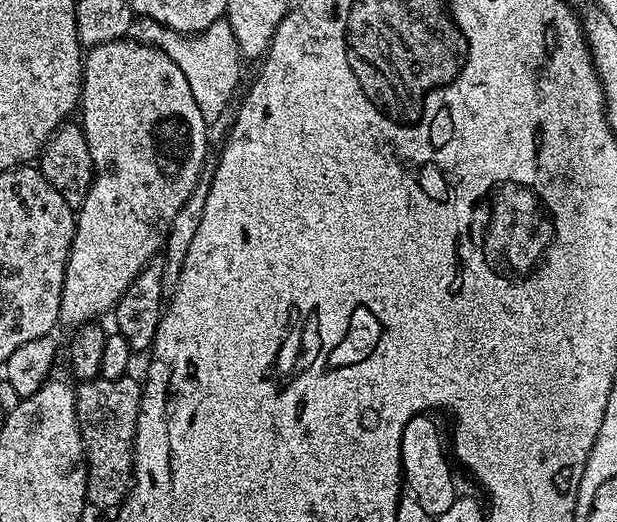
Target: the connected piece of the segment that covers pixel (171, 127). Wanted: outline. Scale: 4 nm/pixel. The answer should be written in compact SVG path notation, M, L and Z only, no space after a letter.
M125 36L91 47L83 55L84 81L80 83L80 104L78 114L81 114L84 135L86 136L86 148L90 148L90 160L92 161L93 175L90 184L90 192L86 196L84 203L75 211L76 231L72 247L68 253L68 263L66 264L66 276L64 277L64 287L62 288L62 304L60 305L60 322L69 322L72 328L79 328L85 323L95 323L100 320L104 313L115 311L116 302L130 288L134 279L144 271L144 267L153 261L163 251L164 242L170 232L170 226L174 221L175 213L182 204L190 198L195 185L198 184L200 175L205 173L204 157L208 154L208 130L210 123L202 116L202 108L194 101L194 92L190 92L190 83L186 76L182 76L182 68L166 56L159 46L144 42L131 42L131 37Z

